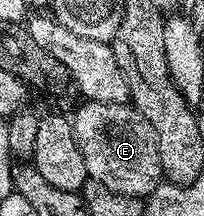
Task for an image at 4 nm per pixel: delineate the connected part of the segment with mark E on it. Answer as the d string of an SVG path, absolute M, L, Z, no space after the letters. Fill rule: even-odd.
M85 101L80 105L77 112L72 112L71 122L89 178L120 195L148 197L162 178L157 138L151 125L129 103Z

